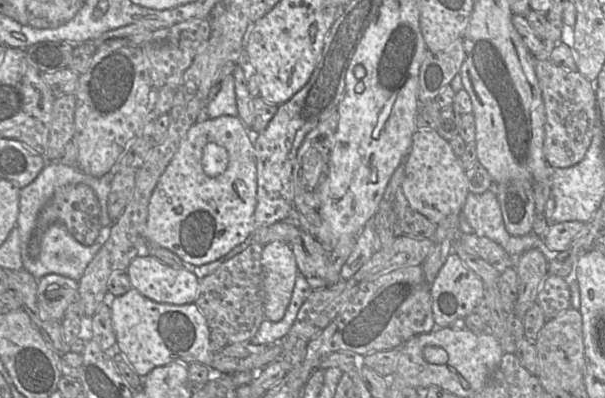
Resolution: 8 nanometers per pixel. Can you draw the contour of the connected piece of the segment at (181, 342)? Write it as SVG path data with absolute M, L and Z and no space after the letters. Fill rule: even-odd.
M131 288L113 298L110 309L116 347L140 377L145 377L157 366L172 362L184 365L199 362L211 368L214 351L211 348L210 327L195 303L158 303Z

